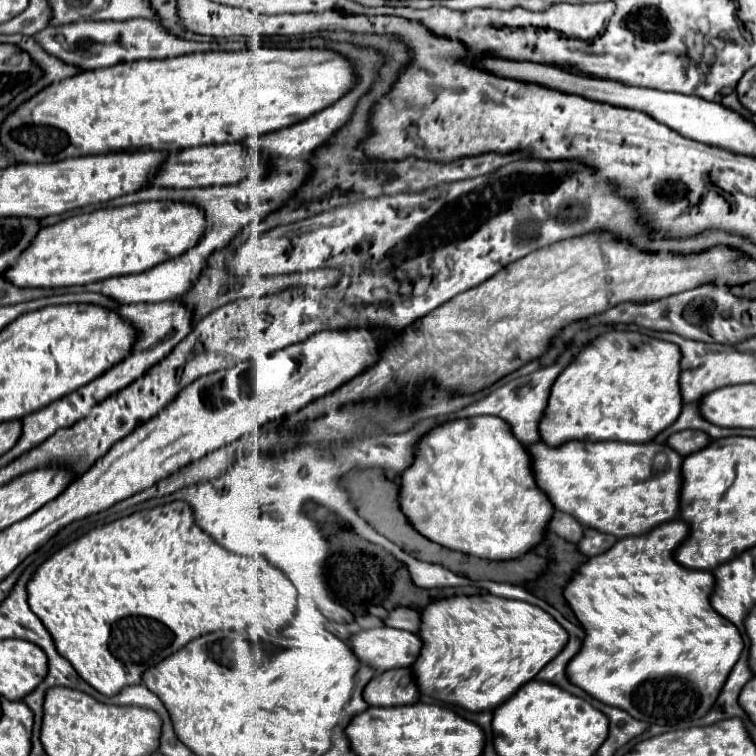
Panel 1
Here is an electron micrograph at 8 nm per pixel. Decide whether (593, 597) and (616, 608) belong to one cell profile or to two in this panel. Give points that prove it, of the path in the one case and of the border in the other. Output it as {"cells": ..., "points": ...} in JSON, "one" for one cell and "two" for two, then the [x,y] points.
{"cells":"one","points":[[603,606]]}

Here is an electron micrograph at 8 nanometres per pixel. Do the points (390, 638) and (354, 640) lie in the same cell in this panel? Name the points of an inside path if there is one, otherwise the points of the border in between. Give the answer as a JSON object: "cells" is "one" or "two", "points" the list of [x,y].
{"cells":"one","points":[[386,634]]}

